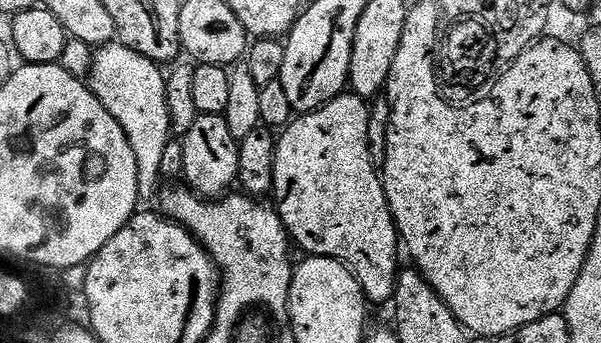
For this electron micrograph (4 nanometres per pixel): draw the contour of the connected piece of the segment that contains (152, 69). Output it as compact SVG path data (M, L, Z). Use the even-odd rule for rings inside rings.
M113 41L105 47L95 48L92 57L92 72L87 84L102 101L106 113L122 125L130 149L134 149L134 161L138 165L138 193L141 200L155 200L162 187L160 170L166 145L174 138L171 113L167 107L166 75L161 64L142 57L125 43Z

